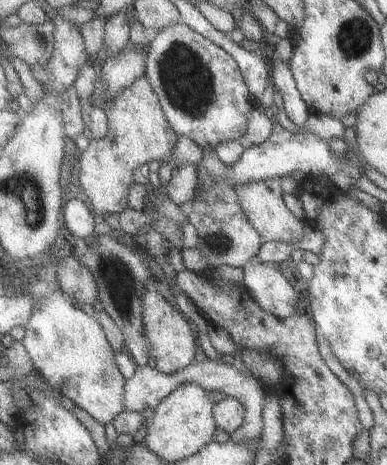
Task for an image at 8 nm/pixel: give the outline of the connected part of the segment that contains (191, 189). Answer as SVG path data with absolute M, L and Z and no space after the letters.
M184 163L172 169L171 177L167 180L166 196L176 206L188 204L195 194L197 172L191 163Z

